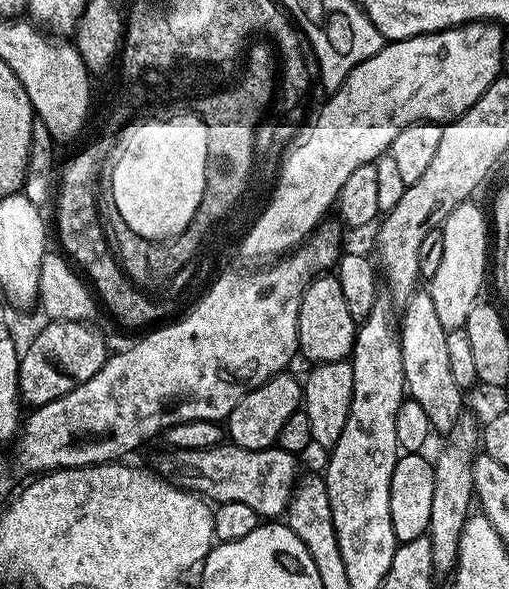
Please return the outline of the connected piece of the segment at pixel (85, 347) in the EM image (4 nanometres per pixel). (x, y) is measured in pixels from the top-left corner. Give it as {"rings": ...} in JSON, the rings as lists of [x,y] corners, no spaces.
{"rings":[[[51,320],[20,355],[18,386],[20,401],[29,408],[39,407],[71,392],[97,374],[107,360],[109,349],[104,336],[90,323],[78,320]]]}

